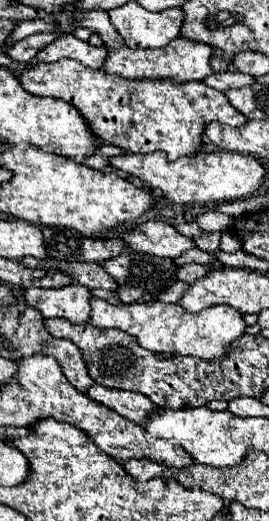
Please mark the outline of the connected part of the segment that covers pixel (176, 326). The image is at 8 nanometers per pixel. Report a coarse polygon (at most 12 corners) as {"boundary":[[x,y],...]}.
{"boundary":[[110,304],[90,324],[152,352],[220,358],[246,330],[230,306]]}

